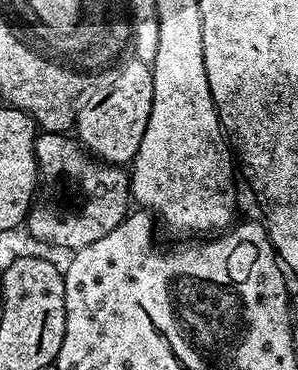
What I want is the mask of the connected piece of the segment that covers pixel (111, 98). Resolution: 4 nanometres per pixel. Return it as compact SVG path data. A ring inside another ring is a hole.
M130 59L119 69L119 74L111 81L111 86L100 95L99 101L92 105L80 104L79 112L73 126L78 140L84 149L93 157L98 157L109 165L126 166L135 160L137 151L141 147L141 139L145 135L145 127L149 127L149 111L153 111L153 75L151 66L146 61Z

